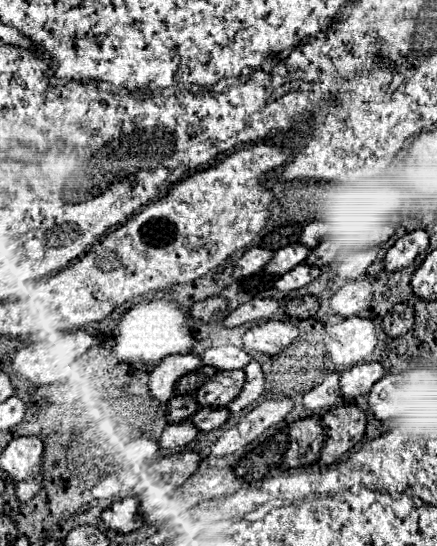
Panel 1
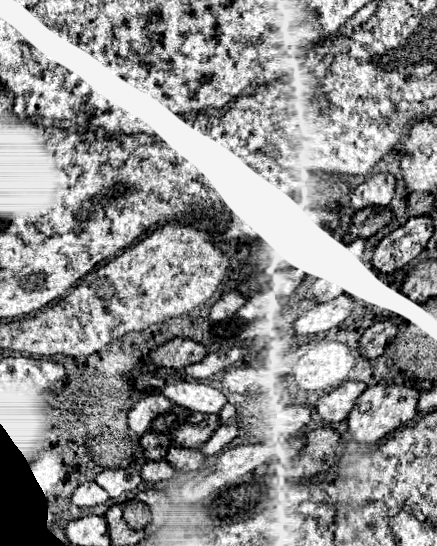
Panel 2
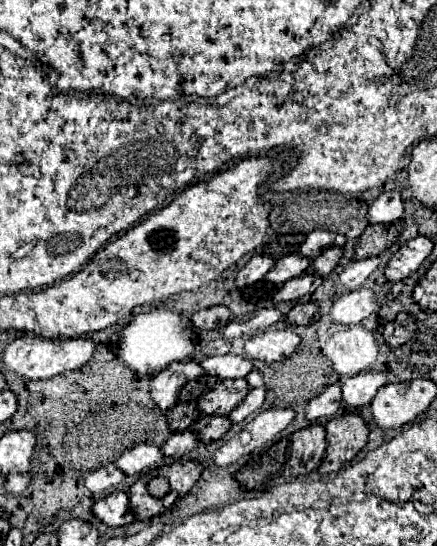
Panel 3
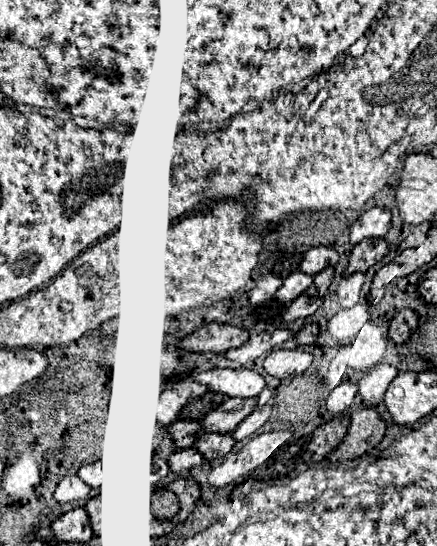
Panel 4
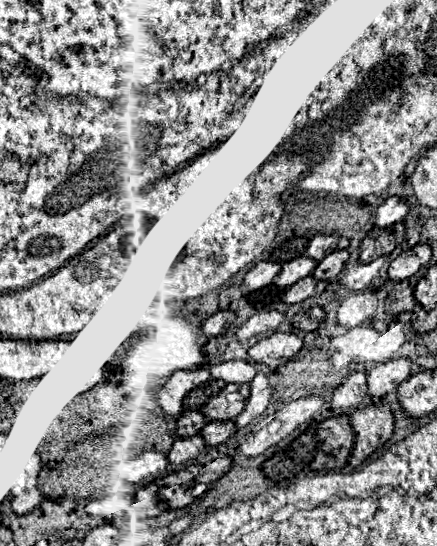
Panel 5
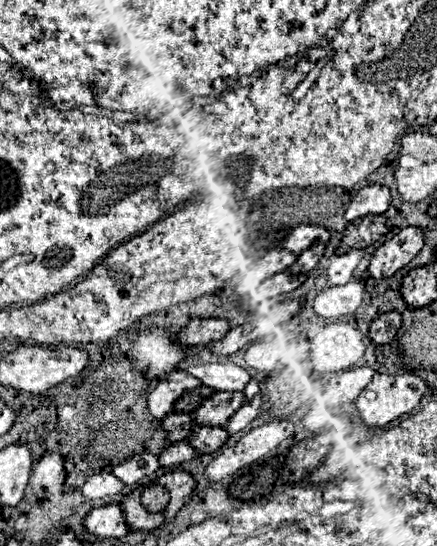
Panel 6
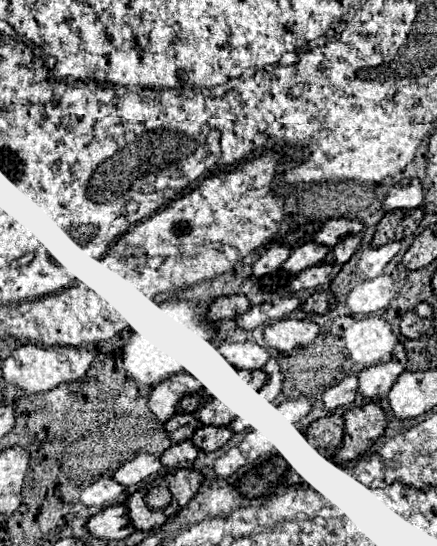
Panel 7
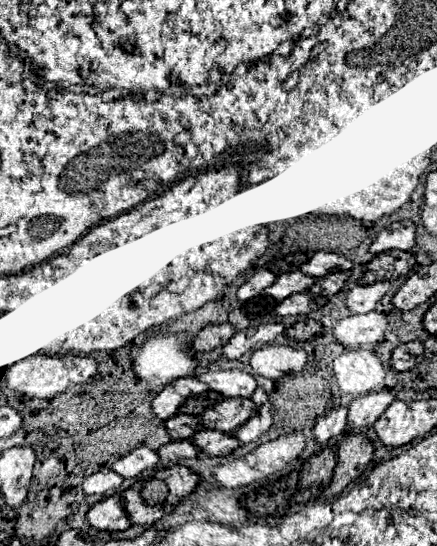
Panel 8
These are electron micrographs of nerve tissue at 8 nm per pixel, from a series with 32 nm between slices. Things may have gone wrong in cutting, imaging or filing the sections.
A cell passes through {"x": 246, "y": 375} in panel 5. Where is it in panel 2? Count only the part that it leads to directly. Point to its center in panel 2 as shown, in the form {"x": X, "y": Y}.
{"x": 197, "y": 398}

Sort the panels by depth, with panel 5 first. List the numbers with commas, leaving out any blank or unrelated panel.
5, 1, 3, 7, 8, 6, 4, 2

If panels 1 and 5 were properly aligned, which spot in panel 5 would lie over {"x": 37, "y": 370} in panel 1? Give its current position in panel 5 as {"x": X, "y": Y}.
{"x": 5, "y": 367}

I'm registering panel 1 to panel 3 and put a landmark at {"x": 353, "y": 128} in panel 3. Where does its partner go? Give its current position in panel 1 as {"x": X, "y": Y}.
{"x": 348, "y": 120}

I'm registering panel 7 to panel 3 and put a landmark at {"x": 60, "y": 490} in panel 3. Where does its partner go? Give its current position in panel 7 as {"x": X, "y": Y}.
{"x": 57, "y": 507}

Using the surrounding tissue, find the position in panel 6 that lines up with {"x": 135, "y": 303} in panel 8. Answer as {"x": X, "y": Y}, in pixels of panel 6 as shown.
{"x": 127, "y": 292}

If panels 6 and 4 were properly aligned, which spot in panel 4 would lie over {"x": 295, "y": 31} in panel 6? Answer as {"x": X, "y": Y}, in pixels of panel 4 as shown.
{"x": 304, "y": 52}

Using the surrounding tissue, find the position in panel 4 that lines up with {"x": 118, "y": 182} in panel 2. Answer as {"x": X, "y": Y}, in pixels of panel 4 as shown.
{"x": 100, "y": 171}

